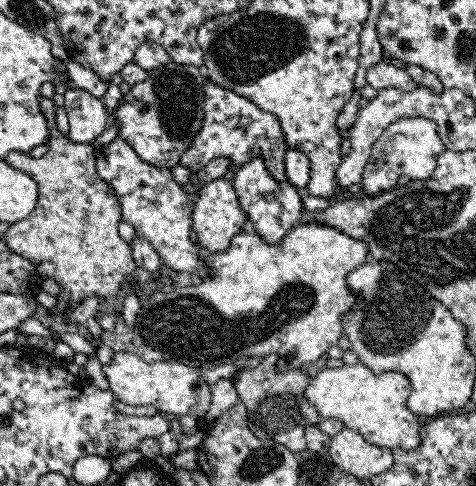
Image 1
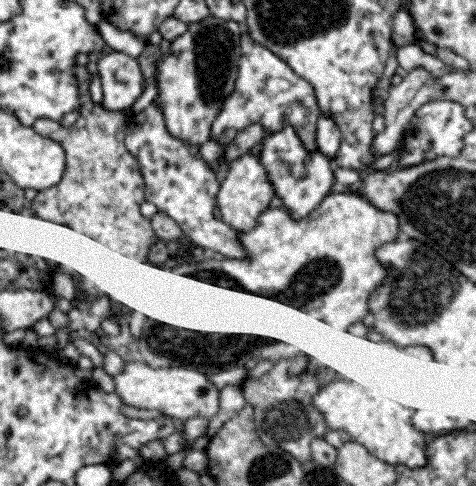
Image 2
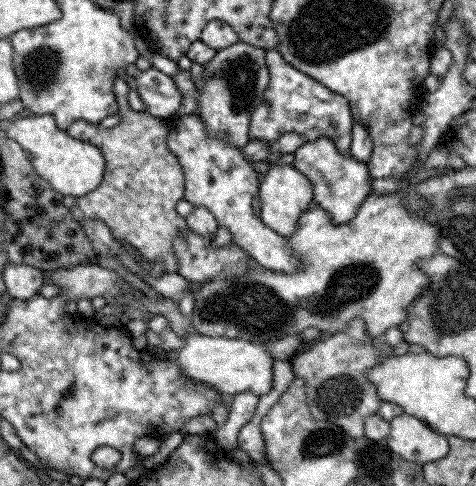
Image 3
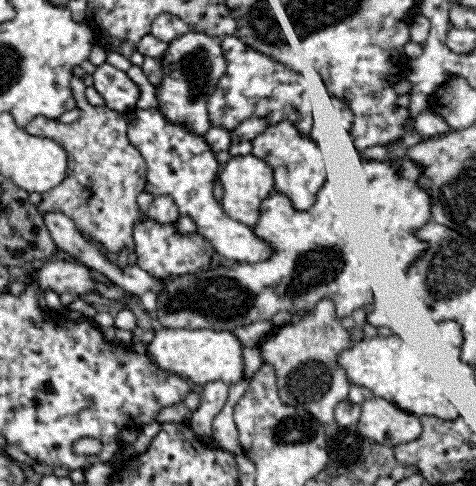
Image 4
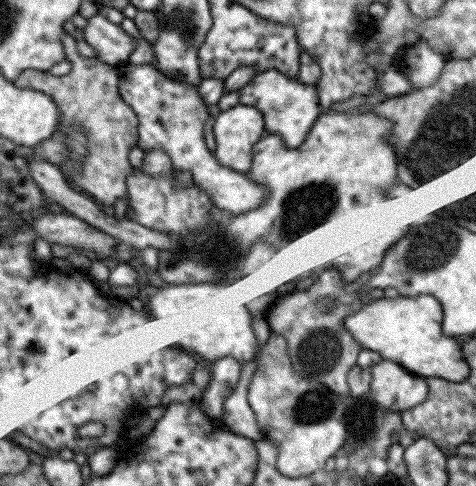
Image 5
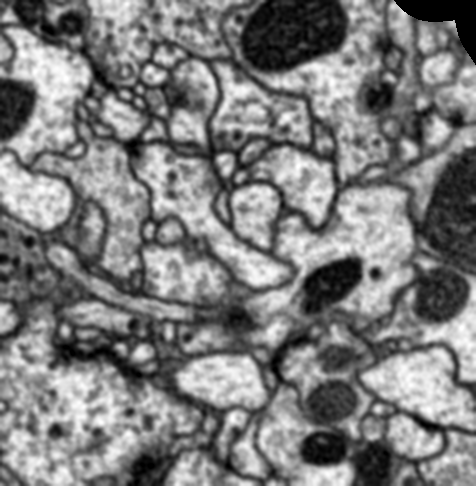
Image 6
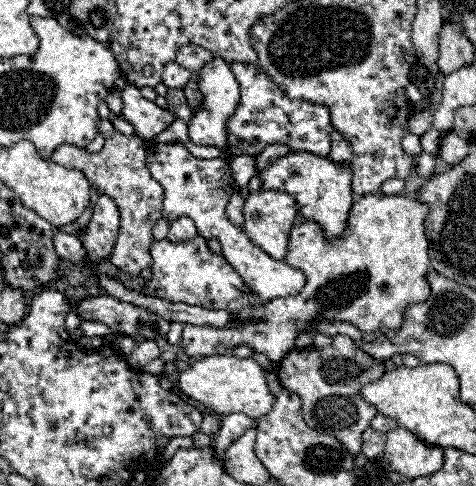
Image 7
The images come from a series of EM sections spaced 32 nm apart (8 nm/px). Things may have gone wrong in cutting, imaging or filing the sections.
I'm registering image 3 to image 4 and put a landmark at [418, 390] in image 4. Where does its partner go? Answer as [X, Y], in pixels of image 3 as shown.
[449, 410]

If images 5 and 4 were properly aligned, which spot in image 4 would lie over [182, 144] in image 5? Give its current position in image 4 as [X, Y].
[189, 188]

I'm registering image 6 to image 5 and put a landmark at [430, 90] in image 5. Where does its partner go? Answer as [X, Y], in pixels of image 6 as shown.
[442, 156]

